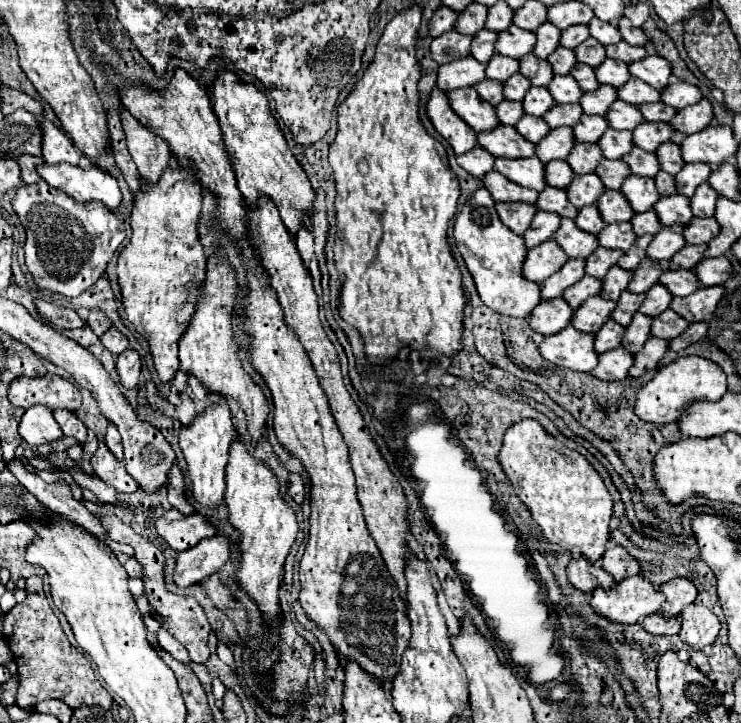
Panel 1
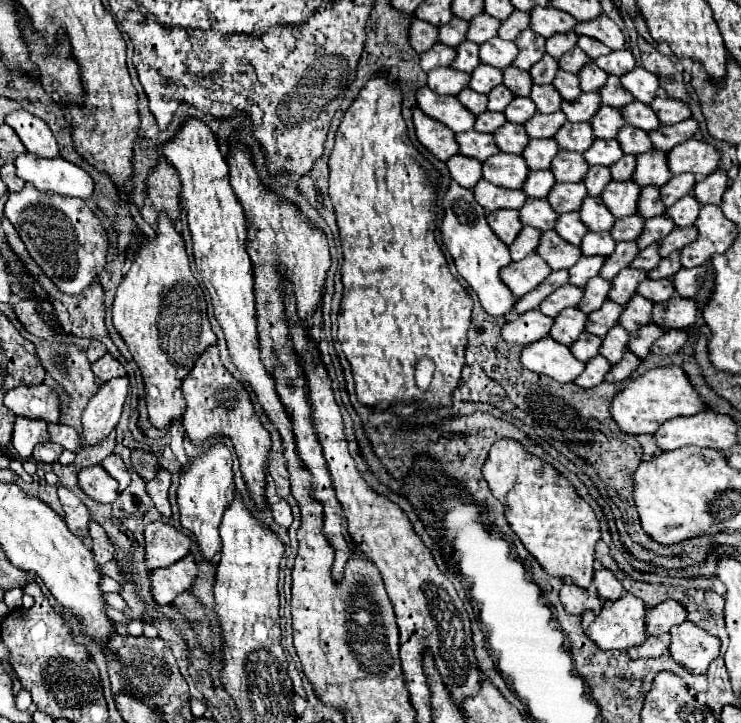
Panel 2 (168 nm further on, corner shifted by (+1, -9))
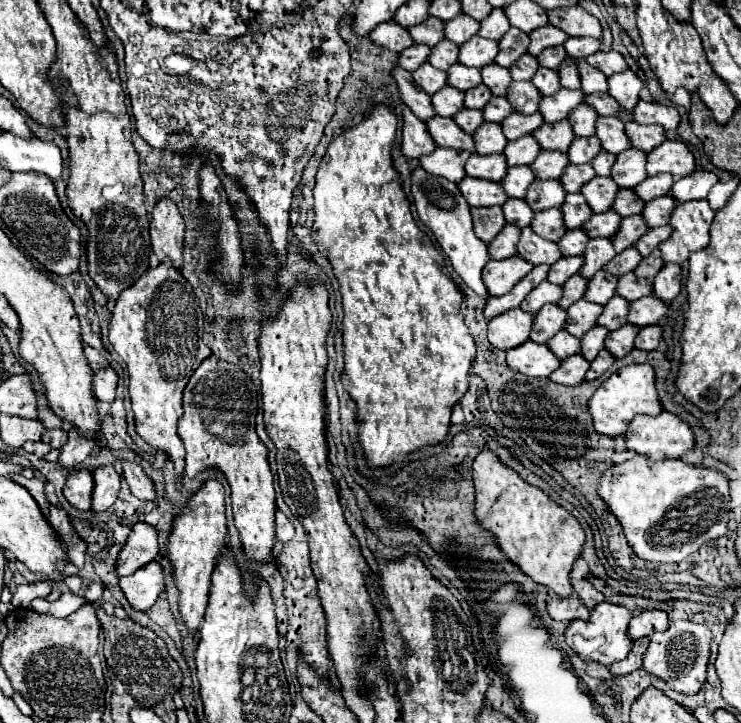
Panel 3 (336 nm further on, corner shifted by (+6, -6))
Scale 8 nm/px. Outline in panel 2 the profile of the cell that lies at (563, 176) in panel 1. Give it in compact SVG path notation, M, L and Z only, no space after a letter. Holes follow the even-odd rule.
M531 171L527 181L525 181L525 195L527 197L547 197L549 191L553 189L555 185L555 179L553 179L553 173L551 171Z

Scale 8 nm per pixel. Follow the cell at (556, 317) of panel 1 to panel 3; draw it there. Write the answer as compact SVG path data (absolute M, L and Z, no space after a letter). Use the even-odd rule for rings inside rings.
M512 308L488 322L488 340L494 348L510 350L524 344L532 330L532 314Z

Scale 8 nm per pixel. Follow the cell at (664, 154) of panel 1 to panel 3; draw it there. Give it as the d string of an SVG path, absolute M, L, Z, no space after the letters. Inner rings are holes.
M634 148L620 152L616 156L616 164L612 166L610 176L620 188L634 188L636 184L640 184L648 176L644 152L634 150Z

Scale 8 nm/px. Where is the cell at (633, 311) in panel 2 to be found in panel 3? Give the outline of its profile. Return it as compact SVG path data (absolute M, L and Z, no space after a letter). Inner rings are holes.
M612 296L612 300L606 302L602 314L598 316L598 322L600 326L608 328L608 330L618 330L620 326L626 324L626 316L628 316L628 306L630 302L620 298L620 296Z

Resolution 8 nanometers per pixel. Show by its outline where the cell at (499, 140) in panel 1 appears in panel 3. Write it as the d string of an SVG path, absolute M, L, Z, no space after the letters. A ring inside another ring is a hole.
M432 116L432 120L426 122L428 134L436 142L436 146L442 148L456 148L456 150L468 150L474 152L474 140L470 134L466 134L458 124L454 124L452 118L440 118Z

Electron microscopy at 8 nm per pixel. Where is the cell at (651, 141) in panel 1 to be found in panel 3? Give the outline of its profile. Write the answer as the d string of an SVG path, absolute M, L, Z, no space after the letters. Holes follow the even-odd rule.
M600 116L596 120L596 136L600 138L602 150L606 150L610 154L620 154L630 148L628 136L624 132L624 122L620 118Z

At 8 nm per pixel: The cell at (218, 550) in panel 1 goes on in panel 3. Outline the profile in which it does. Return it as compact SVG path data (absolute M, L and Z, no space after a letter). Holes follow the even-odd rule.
M150 562L132 576L120 578L118 584L134 610L148 610L164 592L164 574L158 562Z

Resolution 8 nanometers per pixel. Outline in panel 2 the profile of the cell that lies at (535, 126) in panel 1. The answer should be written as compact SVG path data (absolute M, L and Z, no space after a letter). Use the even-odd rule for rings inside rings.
M505 123L499 131L495 131L495 141L505 153L523 153L529 143L529 135L523 125Z

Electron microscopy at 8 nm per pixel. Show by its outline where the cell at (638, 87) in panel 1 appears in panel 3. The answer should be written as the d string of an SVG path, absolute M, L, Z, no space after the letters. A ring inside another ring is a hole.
M576 60L576 66L578 66L578 72L580 72L580 84L582 84L582 92L584 94L606 92L608 90L606 76L600 70L588 66L586 60Z

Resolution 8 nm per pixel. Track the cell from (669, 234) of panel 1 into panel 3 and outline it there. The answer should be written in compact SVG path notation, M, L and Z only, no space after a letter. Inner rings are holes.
M632 246L632 248L628 248L628 250L616 254L616 256L604 266L604 272L614 274L614 276L622 276L622 274L626 274L626 272L632 272L632 270L638 266L640 260L642 260L640 252Z

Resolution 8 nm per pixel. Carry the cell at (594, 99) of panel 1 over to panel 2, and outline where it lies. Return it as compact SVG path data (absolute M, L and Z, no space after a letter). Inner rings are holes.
M581 93L573 103L561 103L561 111L569 121L591 121L597 107L601 107L601 97L597 93Z

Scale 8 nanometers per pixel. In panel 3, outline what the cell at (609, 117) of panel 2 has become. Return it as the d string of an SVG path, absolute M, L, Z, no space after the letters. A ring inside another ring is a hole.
M580 104L580 108L574 108L570 112L568 122L572 124L572 130L576 136L592 136L596 118L598 118L598 114L592 112L592 108L588 104Z

